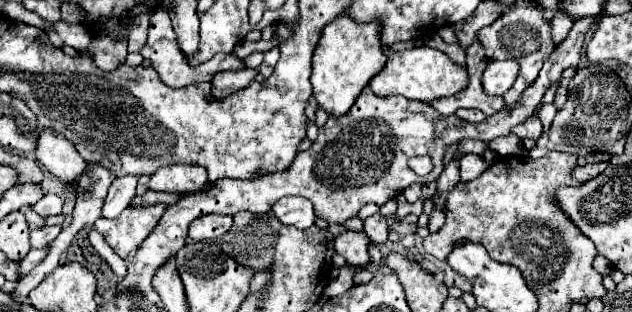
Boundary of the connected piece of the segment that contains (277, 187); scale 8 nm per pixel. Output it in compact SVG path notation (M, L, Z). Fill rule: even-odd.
M580 18L574 22L568 38L554 48L550 58L544 62L544 68L540 70L538 78L528 86L520 98L520 102L512 110L500 110L494 116L488 116L486 120L478 124L468 124L464 120L458 120L456 116L442 116L436 112L430 104L392 96L392 98L380 98L372 94L372 88L366 86L360 96L356 98L354 106L340 118L328 116L328 122L320 128L318 138L314 140L312 148L306 152L300 152L294 160L294 164L282 172L282 174L268 174L256 180L232 180L224 178L218 180L210 192L190 194L182 198L178 204L168 206L164 216L160 218L158 226L152 230L152 234L142 242L140 250L134 254L134 258L128 264L128 274L118 284L118 290L130 290L136 288L142 294L152 292L152 276L164 264L170 256L174 256L184 244L188 236L188 226L192 220L204 216L204 214L236 214L240 210L250 210L254 214L270 212L272 204L280 200L282 196L304 196L314 204L314 210L318 218L324 218L330 224L344 224L348 218L356 216L358 210L374 202L378 206L386 204L388 200L396 198L398 192L408 188L410 184L428 184L436 180L444 168L444 154L448 144L456 144L462 138L474 138L490 142L498 136L508 136L510 130L518 124L522 124L530 114L536 112L536 106L540 106L542 96L546 88L556 82L566 68L576 68L580 60L580 48L584 42L584 36L588 28L594 24L594 18ZM430 154L434 168L428 176L418 176L414 170L410 170L408 160L414 156Z

